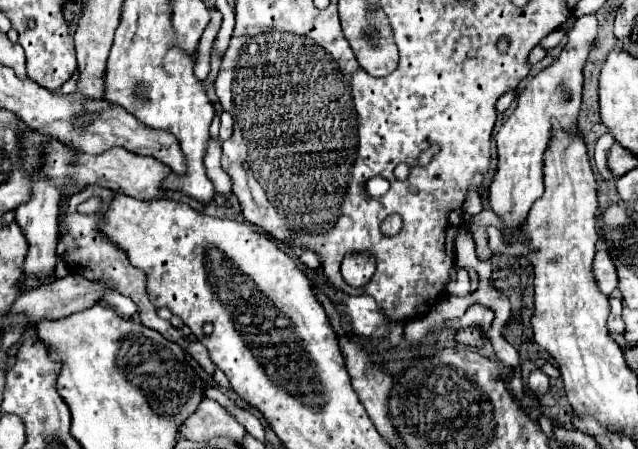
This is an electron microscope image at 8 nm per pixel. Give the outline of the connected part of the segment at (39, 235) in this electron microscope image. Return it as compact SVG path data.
M34 186L34 198L30 202L18 206L16 210L16 224L22 228L26 240L28 240L28 254L24 260L24 276L32 276L34 280L42 284L50 284L54 280L54 264L58 260L56 256L56 242L58 242L58 202L60 194L54 190L54 186Z

